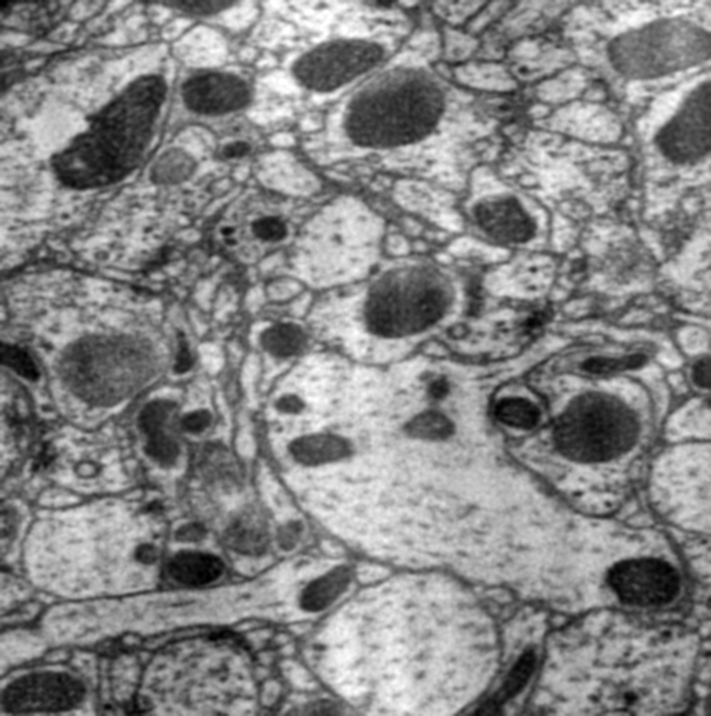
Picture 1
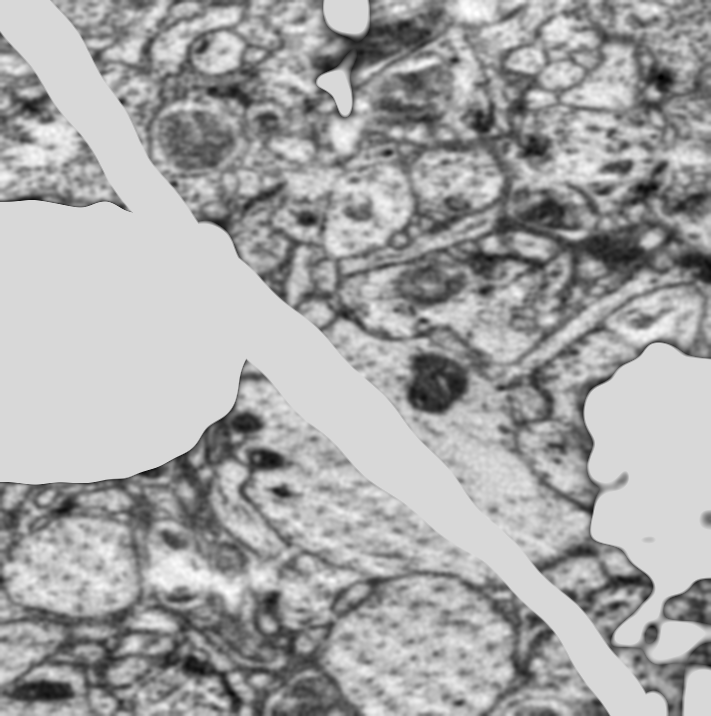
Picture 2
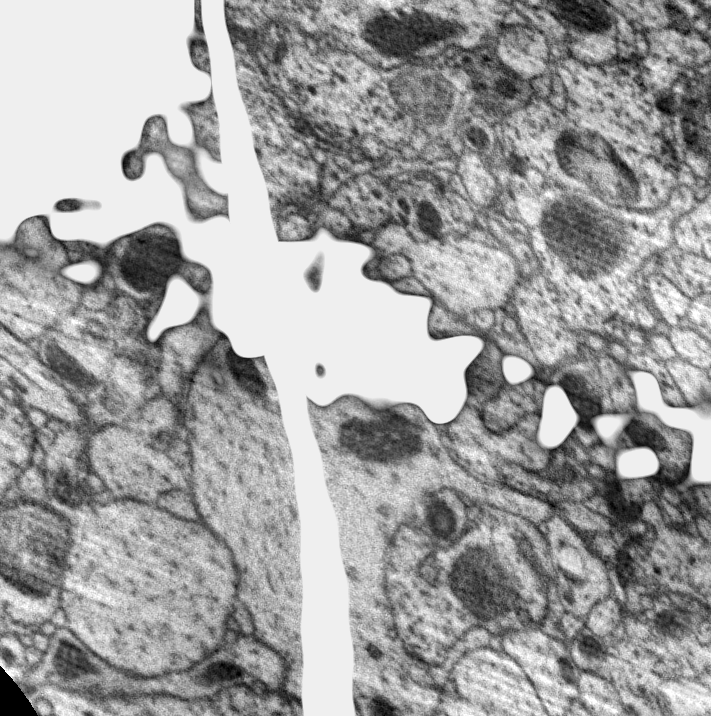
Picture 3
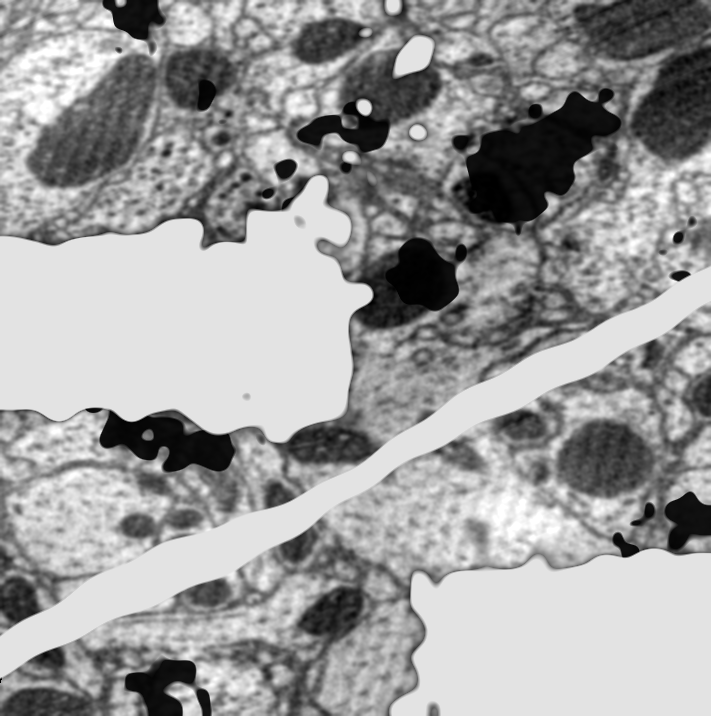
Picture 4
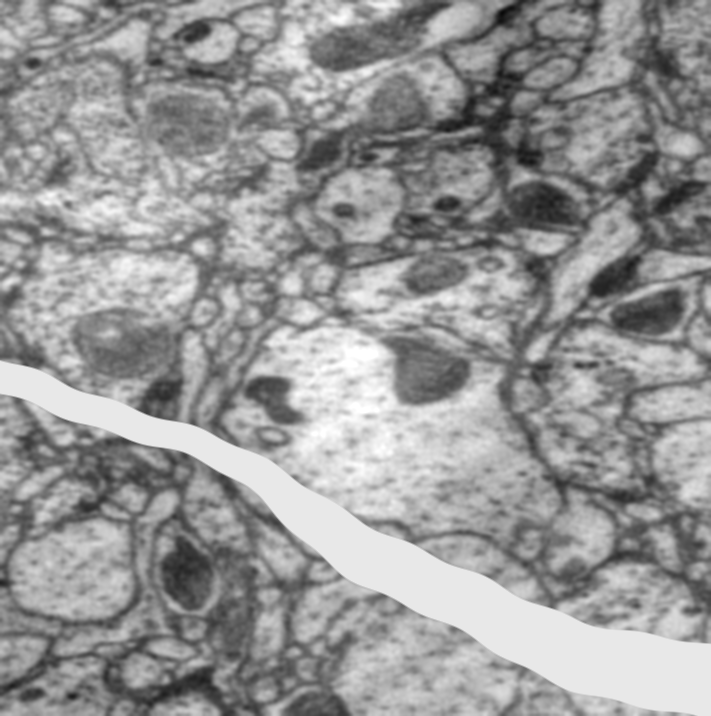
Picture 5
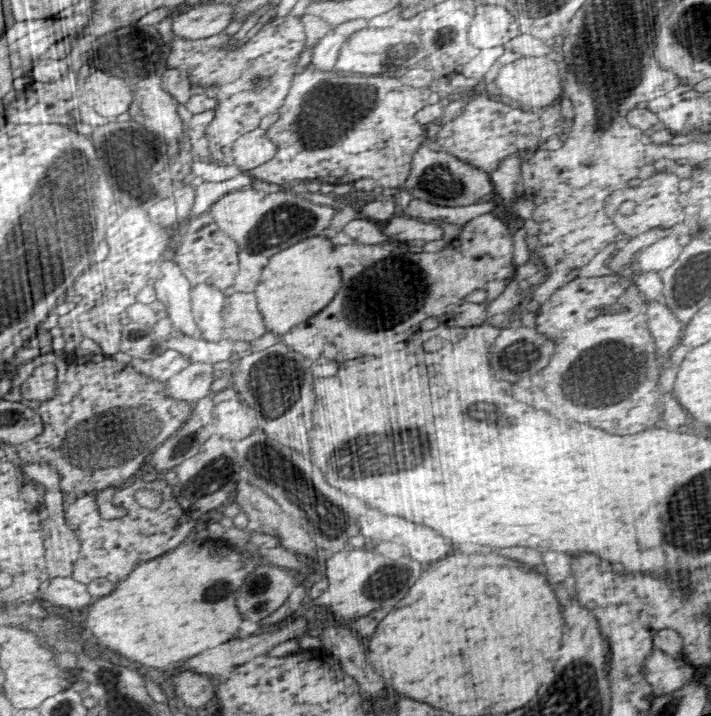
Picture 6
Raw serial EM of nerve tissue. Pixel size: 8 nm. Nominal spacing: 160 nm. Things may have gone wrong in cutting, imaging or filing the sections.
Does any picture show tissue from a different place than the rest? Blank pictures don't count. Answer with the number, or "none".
none

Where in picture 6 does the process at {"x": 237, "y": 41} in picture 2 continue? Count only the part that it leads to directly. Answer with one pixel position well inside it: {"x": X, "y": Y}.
{"x": 111, "y": 96}

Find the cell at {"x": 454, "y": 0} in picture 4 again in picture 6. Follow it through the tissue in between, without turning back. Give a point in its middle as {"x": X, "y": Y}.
{"x": 324, "y": 56}

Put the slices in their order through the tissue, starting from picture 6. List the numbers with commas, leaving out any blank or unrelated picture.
6, 4, 1, 3, 2, 5

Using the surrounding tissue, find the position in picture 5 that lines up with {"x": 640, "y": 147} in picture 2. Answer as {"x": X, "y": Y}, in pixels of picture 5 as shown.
{"x": 633, "y": 137}

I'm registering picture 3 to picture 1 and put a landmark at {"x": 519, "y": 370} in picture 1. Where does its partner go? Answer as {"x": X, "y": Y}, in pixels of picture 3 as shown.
{"x": 477, "y": 491}

